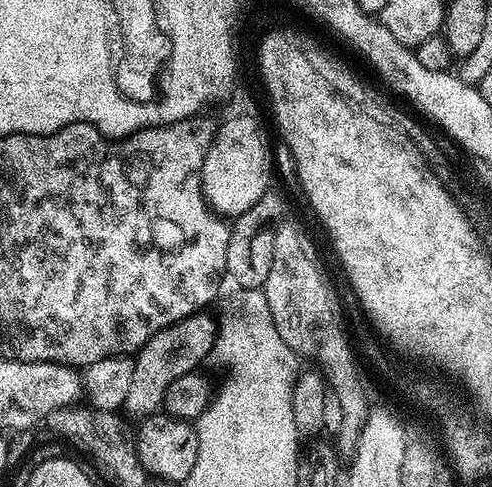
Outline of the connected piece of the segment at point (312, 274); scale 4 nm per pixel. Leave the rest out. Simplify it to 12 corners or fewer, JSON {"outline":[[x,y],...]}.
{"outline":[[279,226],[264,293],[280,340],[340,398],[342,451],[368,405],[309,236]]}

